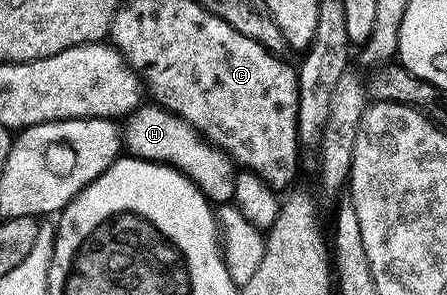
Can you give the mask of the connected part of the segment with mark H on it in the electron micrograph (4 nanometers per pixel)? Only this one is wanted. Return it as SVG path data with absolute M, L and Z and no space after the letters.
M145 103L125 121L125 149L141 161L169 165L191 180L206 195L212 206L232 204L237 191L237 166L231 156L223 153L202 137L185 119L173 115L154 103Z

